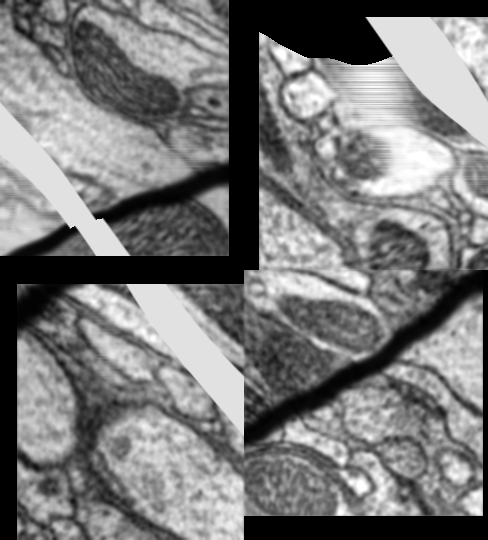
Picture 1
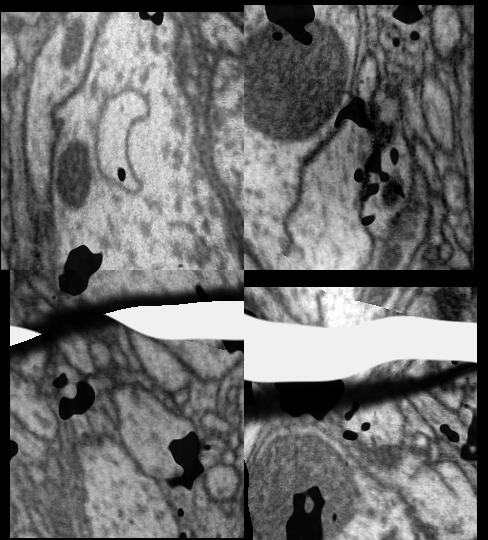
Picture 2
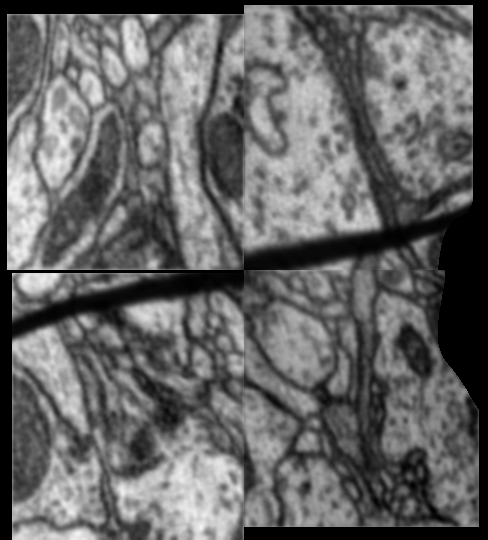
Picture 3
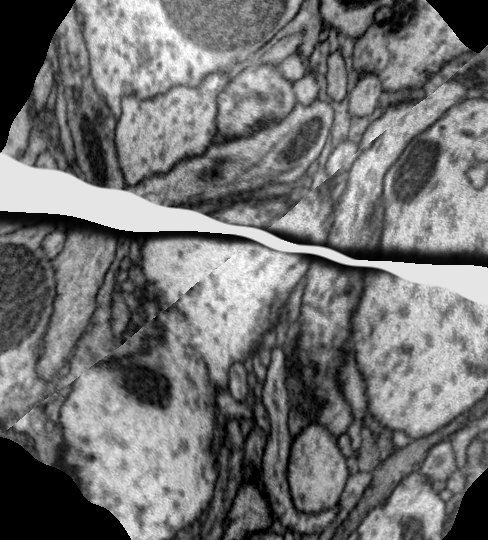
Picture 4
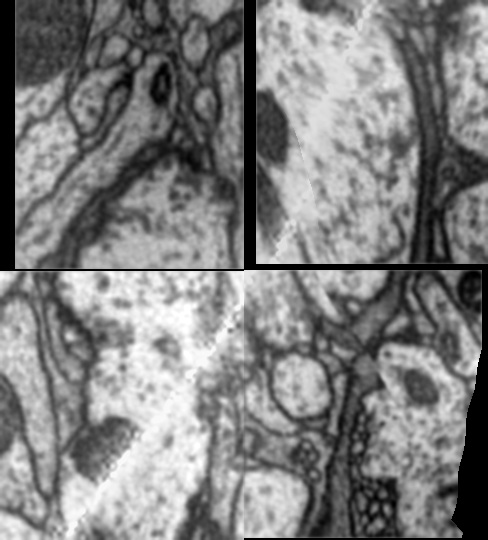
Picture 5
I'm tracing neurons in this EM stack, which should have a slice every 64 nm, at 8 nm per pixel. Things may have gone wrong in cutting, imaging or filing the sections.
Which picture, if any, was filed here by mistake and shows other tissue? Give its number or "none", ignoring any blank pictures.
1

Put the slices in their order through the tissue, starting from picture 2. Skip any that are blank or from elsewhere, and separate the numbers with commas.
2, 3, 4, 5

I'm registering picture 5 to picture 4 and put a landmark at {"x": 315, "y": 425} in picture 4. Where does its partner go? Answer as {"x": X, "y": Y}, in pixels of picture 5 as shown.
{"x": 279, "y": 343}

